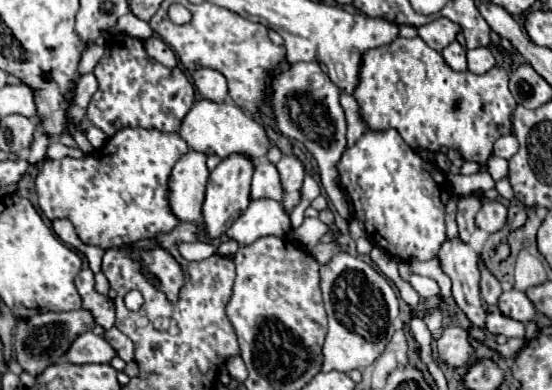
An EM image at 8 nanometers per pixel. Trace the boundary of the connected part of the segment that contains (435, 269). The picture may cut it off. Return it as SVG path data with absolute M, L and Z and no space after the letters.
M434 257L430 261L422 261L418 265L416 265L416 261L412 261L410 271L416 273L416 275L424 275L424 277L434 279L438 283L438 287L440 287L440 295L438 295L440 303L448 301L448 297L450 297L450 277L442 271L442 265L440 265L438 257Z

